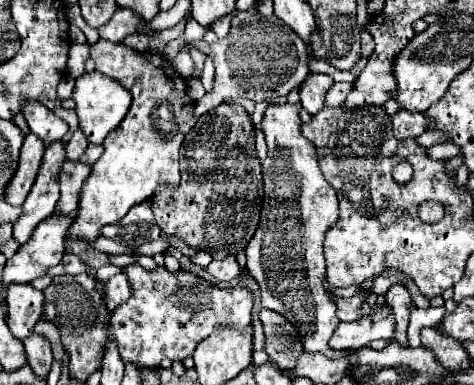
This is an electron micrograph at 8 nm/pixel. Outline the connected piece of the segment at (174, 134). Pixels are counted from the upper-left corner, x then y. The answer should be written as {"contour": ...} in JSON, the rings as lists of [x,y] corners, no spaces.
{"contour":[[[98,40],[90,46],[90,58],[96,70],[120,82],[120,86],[132,94],[132,106],[120,126],[104,140],[104,154],[92,166],[82,186],[80,210],[68,230],[72,240],[82,238],[84,242],[94,242],[104,224],[118,222],[134,204],[148,200],[160,184],[176,186],[180,182],[178,150],[186,132],[196,122],[194,100],[186,94],[186,88],[178,88],[172,78],[136,82],[132,76],[132,56],[132,48],[108,40]]]}

